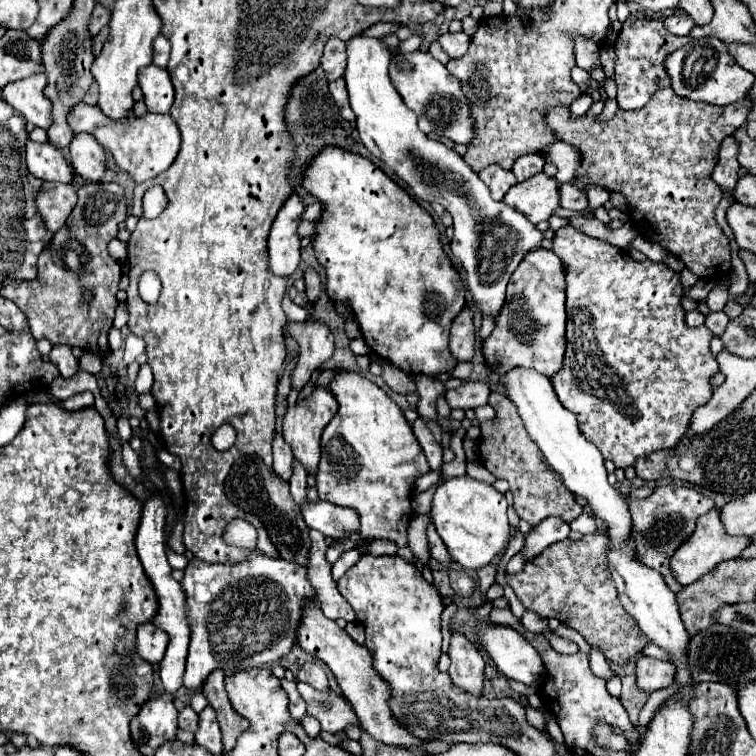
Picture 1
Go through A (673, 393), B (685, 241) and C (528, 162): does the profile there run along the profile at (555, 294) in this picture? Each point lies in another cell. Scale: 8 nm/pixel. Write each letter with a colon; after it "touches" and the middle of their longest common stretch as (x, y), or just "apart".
A: touches (565, 309)
B: apart
C: apart

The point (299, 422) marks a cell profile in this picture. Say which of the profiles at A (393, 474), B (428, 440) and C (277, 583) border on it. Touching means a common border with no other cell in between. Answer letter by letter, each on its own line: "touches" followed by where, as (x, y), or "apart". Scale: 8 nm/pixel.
A: touches (325, 427)
B: apart
C: apart

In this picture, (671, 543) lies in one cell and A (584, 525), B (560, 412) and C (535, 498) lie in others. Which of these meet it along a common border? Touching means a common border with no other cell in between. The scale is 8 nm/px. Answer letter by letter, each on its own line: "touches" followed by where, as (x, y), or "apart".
A: apart
B: touches (633, 545)
C: apart

